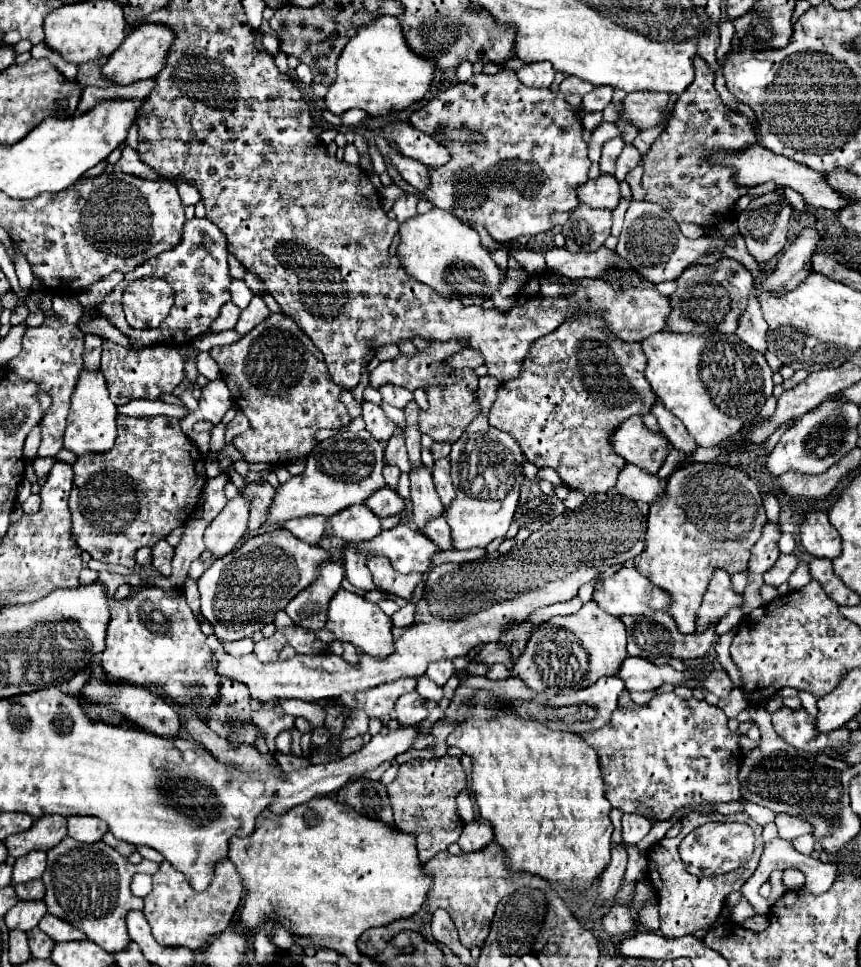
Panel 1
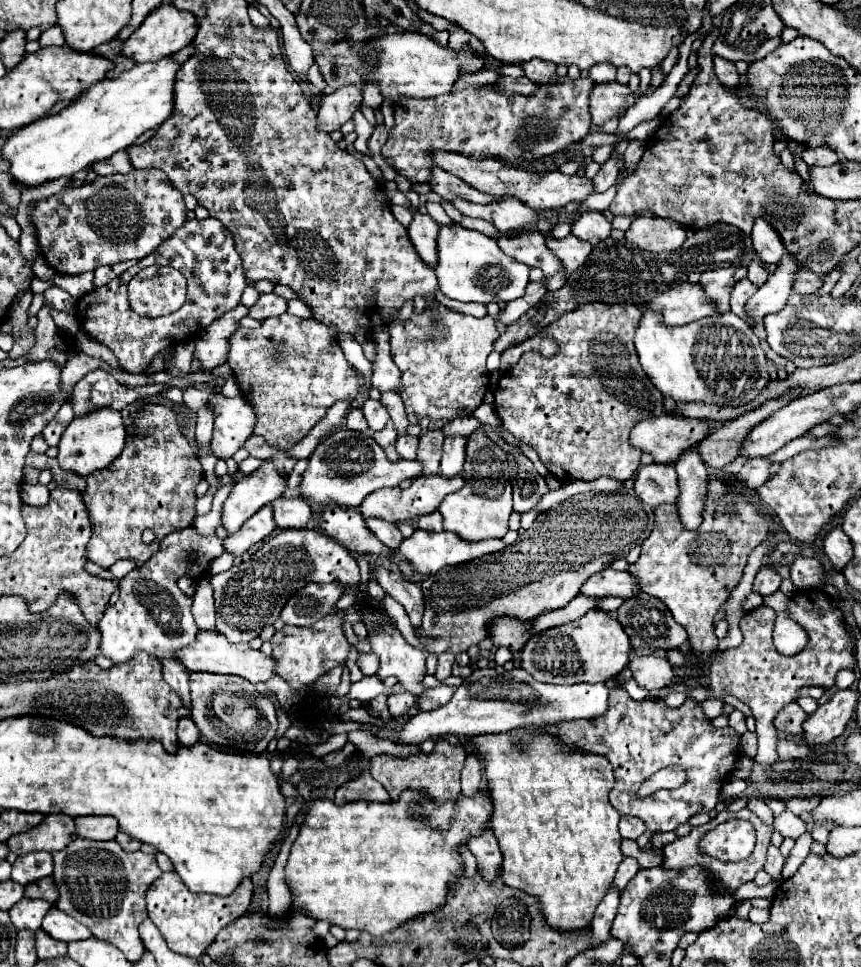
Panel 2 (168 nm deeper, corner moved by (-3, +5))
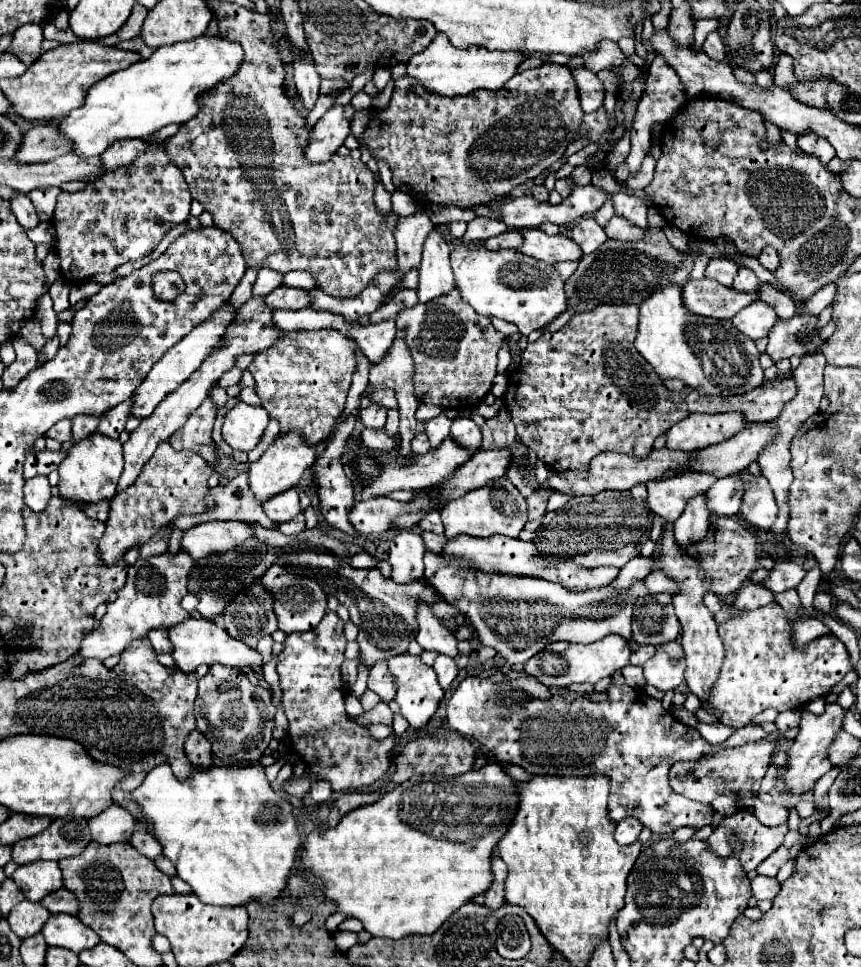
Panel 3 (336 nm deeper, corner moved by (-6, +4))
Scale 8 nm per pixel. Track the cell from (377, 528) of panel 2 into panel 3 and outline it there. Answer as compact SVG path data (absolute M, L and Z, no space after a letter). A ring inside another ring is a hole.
M401 531L393 541L389 549L389 563L393 567L391 579L397 583L413 583L423 577L425 565L425 543L417 533Z

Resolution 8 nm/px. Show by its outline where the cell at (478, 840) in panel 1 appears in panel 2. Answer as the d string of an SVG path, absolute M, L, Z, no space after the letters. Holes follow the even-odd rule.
M484 830L482 836L472 838L468 842L468 850L476 856L478 870L482 872L482 878L486 882L492 882L502 868L502 852L498 848L494 834L490 830Z

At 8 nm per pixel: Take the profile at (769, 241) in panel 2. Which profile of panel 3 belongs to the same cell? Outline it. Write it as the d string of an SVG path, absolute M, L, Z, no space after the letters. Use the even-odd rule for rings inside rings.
M765 247L757 259L769 271L775 271L779 267L779 255L777 255L777 251L773 247Z

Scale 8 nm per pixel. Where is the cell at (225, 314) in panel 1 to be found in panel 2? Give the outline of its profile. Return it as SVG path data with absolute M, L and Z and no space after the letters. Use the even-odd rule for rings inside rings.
M238 304L234 310L226 312L222 318L214 320L204 332L196 334L194 356L200 362L202 370L210 372L210 370L214 370L226 362L226 356L230 350L228 340L234 334L234 330L238 328L238 322L246 314L248 314L248 308Z

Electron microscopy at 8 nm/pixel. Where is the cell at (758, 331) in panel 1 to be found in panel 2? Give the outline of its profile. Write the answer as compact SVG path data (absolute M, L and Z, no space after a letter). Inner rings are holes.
M742 278L742 280L734 286L734 290L732 290L732 300L730 300L730 308L732 308L732 312L746 320L744 304L746 304L746 300L748 300L756 290L758 290L758 288L756 288L748 278Z

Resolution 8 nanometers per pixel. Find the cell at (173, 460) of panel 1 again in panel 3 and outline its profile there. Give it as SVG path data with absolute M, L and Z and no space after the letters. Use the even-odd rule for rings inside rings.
M167 441L159 443L137 481L109 499L109 517L99 543L99 559L105 565L113 565L129 549L149 543L155 533L171 531L171 523L179 515L205 513L209 509L205 505L205 493L211 473L211 465L195 451L175 451Z

